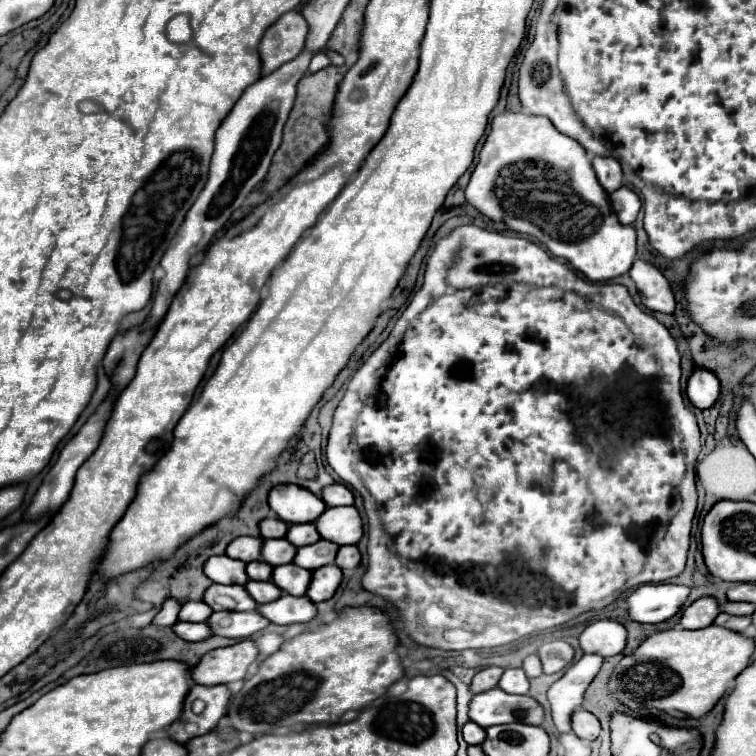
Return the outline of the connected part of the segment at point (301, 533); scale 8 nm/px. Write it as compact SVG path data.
M302 523L302 525L290 525L286 539L296 545L296 547L304 547L304 545L312 545L320 539L320 533L316 531L314 523Z

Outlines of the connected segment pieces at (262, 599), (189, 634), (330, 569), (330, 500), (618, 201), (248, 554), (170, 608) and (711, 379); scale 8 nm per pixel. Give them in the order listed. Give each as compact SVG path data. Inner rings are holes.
M248 581L246 591L252 595L252 599L258 605L272 603L274 599L278 599L282 595L282 591L272 581Z
M178 621L172 629L184 641L204 641L204 639L214 635L212 629L206 623L184 623L184 621Z
M328 565L328 567L320 567L320 571L312 573L312 581L308 587L308 597L314 603L320 601L328 601L334 597L336 589L340 587L342 581L342 569L338 569L336 565Z
M334 483L324 487L322 491L322 499L328 507L340 507L340 505L354 505L354 495L346 485Z
M620 187L620 189L616 189L616 191L610 195L610 201L612 201L612 209L614 209L614 213L618 215L620 223L630 225L630 223L636 221L642 203L640 203L640 197L638 197L630 187Z
M236 537L228 545L226 555L232 559L240 559L244 563L258 561L262 557L262 539L260 537Z
M168 599L152 623L158 627L172 627L178 621L178 613L180 613L180 603L174 599Z
M696 367L688 381L686 395L692 401L692 405L698 407L700 411L710 409L710 407L714 407L714 403L720 397L720 383L714 375L710 375L710 371L700 371Z

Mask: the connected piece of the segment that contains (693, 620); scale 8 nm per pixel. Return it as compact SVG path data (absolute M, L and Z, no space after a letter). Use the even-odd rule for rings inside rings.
M700 597L690 607L684 609L680 627L682 629L702 629L714 623L720 613L720 605L714 597Z

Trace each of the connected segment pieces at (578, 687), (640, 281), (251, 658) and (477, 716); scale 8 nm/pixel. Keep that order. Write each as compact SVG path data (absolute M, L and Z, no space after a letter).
M584 655L580 661L570 665L550 689L548 689L548 701L552 707L552 719L560 733L572 731L570 719L572 713L582 705L584 691L592 683L592 679L598 675L600 667L604 663L602 655Z
M634 261L630 269L630 277L636 283L640 291L642 305L648 307L650 311L658 313L672 313L674 311L674 295L670 291L670 285L666 277L650 263L646 261Z
M238 641L236 645L208 651L192 669L192 679L198 685L222 685L246 677L248 667L256 661L258 649L254 641Z
M494 687L472 697L470 719L484 729L502 723L526 723L542 727L544 707L530 695L510 695L500 687Z

